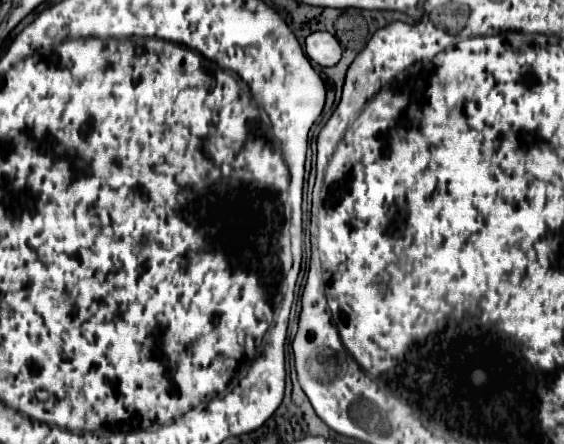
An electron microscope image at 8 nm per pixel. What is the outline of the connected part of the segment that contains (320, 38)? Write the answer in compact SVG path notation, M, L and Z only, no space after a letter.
M313 32L307 36L305 50L311 60L315 60L319 66L335 66L341 58L341 46L337 38L329 32Z

